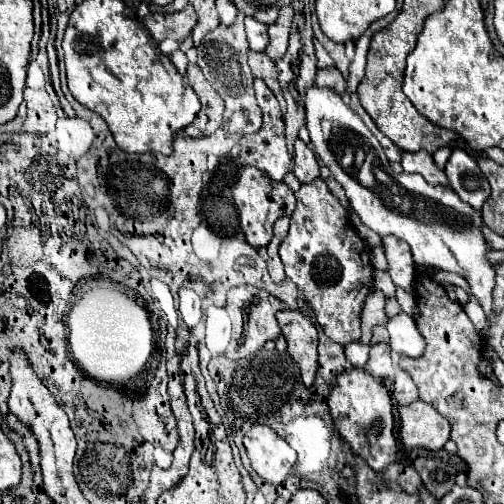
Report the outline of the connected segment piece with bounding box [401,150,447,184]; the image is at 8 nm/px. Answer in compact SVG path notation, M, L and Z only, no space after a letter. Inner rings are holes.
M419 150L419 152L405 152L401 166L405 172L419 172L429 184L445 184L447 176L443 170L439 170L431 158L429 152Z

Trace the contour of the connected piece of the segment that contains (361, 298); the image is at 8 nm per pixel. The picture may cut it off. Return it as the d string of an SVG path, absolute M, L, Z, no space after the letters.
M323 178L303 184L295 192L295 198L297 208L295 214L291 214L291 228L279 248L285 274L303 292L327 338L347 346L361 336L359 316L373 278L369 252L351 228L347 210L335 194L331 194Z

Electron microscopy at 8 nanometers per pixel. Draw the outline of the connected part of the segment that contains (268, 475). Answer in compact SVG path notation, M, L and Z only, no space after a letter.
M253 426L243 444L253 470L269 484L281 484L297 462L297 452L269 426Z

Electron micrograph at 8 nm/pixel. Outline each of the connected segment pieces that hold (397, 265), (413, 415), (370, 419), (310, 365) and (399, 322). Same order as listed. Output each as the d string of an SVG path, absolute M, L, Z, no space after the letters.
M383 236L383 248L389 262L389 276L397 286L401 286L407 292L413 292L415 284L415 262L411 258L411 250L407 242L395 238L395 236Z
M413 402L407 406L399 406L399 438L405 450L431 450L439 452L443 444L449 440L449 422L435 412L427 402Z
M349 368L337 376L337 386L331 390L327 404L335 432L351 446L353 454L361 456L369 464L369 468L383 472L391 462L395 462L397 440L393 436L393 402L381 380L361 368Z
M281 310L277 322L287 340L291 358L301 368L303 384L311 388L317 374L317 328L299 310Z
M405 312L395 314L389 320L387 330L391 332L391 348L395 352L401 352L407 356L419 356L423 352L425 340L419 332L415 334L415 322L409 314L405 314Z

